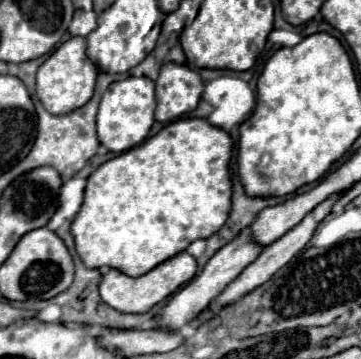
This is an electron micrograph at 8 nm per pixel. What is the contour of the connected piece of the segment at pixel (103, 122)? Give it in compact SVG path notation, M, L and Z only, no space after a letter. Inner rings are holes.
M127 77L115 81L101 97L99 115L97 115L97 135L101 145L113 153L123 153L135 145L141 145L153 125L155 111L155 83L149 77Z

